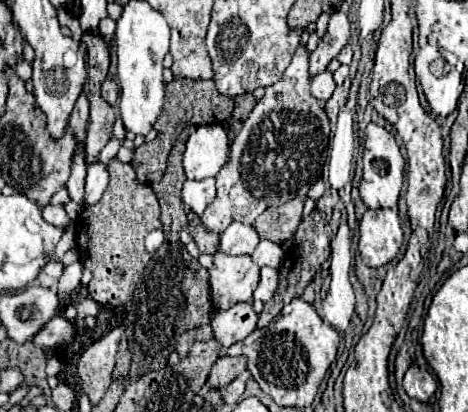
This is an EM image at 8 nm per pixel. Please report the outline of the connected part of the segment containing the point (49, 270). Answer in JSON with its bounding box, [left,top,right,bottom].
[42,256,64,280]

